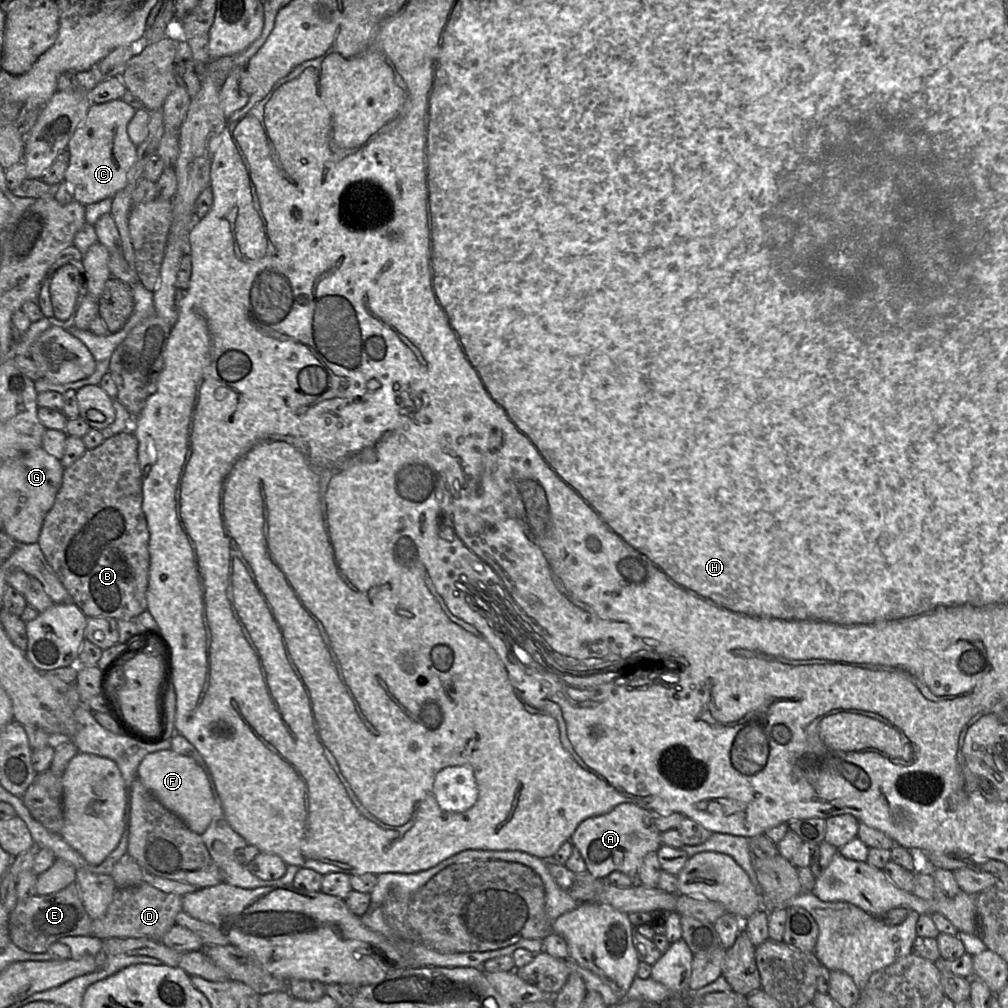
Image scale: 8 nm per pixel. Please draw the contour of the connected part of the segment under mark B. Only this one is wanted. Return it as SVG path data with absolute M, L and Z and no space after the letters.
M132 430L118 433L63 471L62 484L51 509L45 515L38 544L46 561L67 590L71 601L86 617L115 620L137 619L147 608L150 533L142 508L142 473L138 460L138 440Z

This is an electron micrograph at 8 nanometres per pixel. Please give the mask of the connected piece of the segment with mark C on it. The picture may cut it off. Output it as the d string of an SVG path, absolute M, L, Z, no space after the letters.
M118 99L93 104L68 142L70 160L65 181L72 190L74 200L85 205L93 204L115 194L127 185L128 173L137 159L137 147L131 141L127 128L136 109Z

